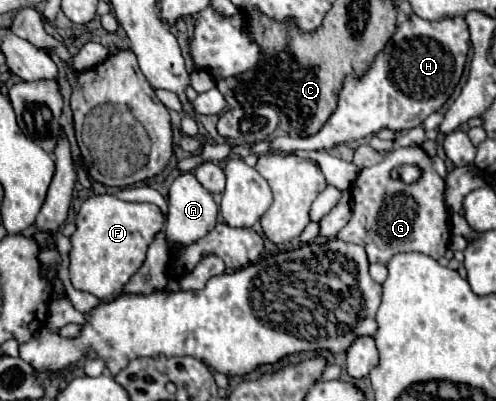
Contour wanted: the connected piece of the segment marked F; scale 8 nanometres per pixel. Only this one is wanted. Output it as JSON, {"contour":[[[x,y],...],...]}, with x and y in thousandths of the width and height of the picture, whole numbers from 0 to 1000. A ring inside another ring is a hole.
{"contour":[[[200,484],[183,489],[167,504],[163,524],[155,529],[155,574],[143,589],[143,628],[139,628],[139,693],[147,718],[179,728],[196,738],[200,748],[220,743],[260,703],[260,693],[276,678],[276,668],[292,648],[292,628],[308,589],[321,579],[329,564],[329,539],[313,509],[292,509],[292,504],[248,504],[228,484]]]}

